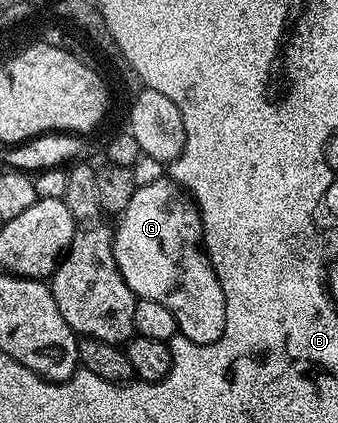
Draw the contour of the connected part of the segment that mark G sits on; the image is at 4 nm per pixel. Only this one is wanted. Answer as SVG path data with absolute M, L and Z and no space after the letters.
M168 176L156 178L145 186L144 183L137 185L119 222L120 227L115 227L112 240L114 260L118 264L118 272L122 272L122 280L126 280L137 299L158 300L158 304L164 305L170 316L174 316L177 331L183 337L194 340L194 344L209 346L218 341L226 328L226 296L204 253L204 225L200 222L200 210L189 198L188 191Z

